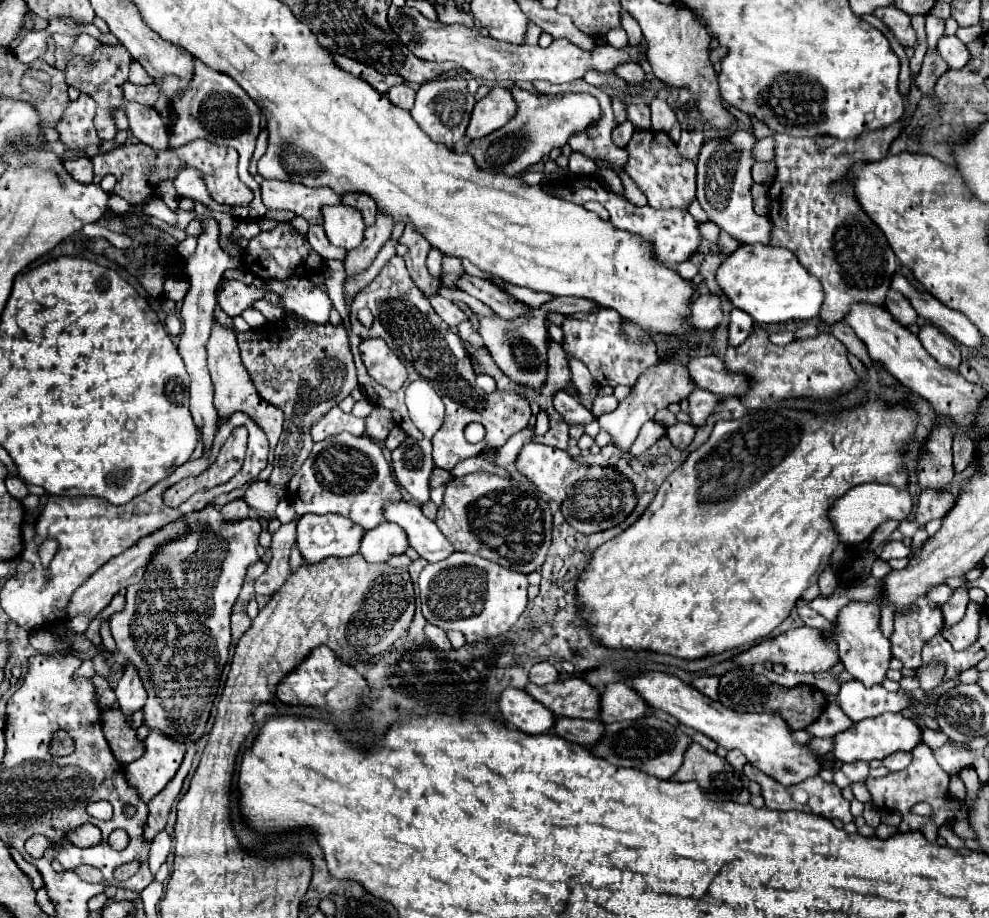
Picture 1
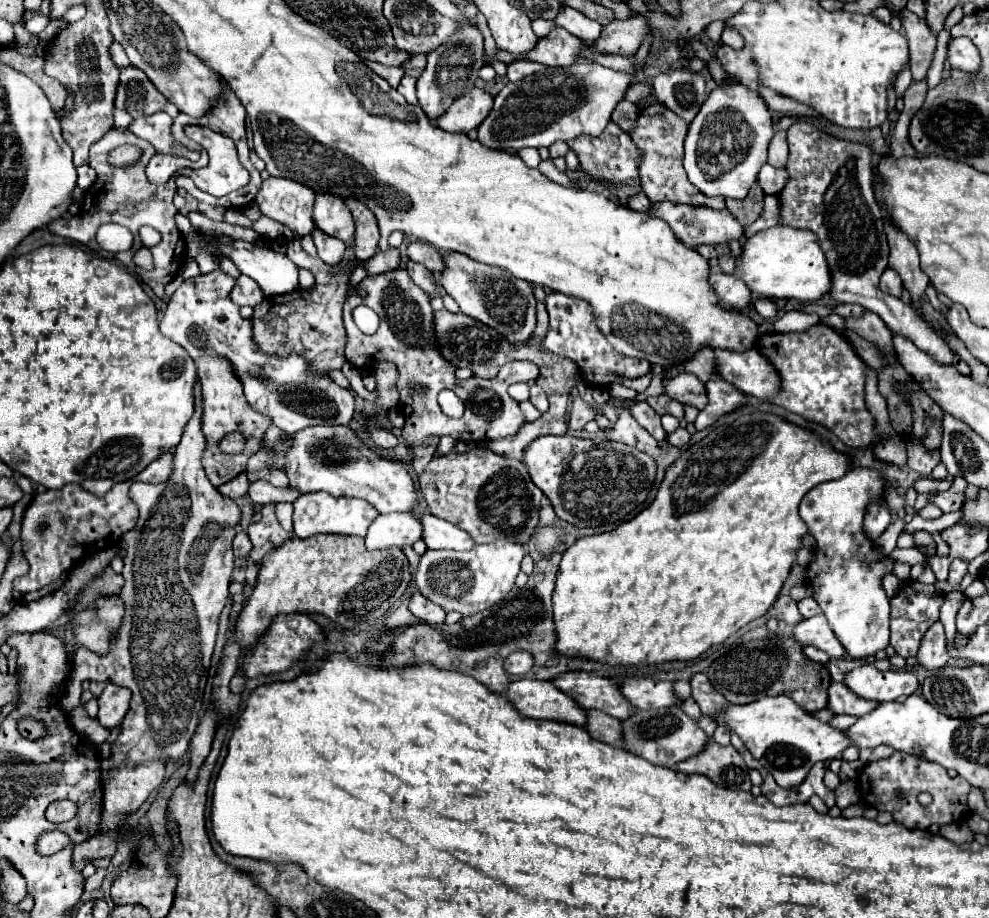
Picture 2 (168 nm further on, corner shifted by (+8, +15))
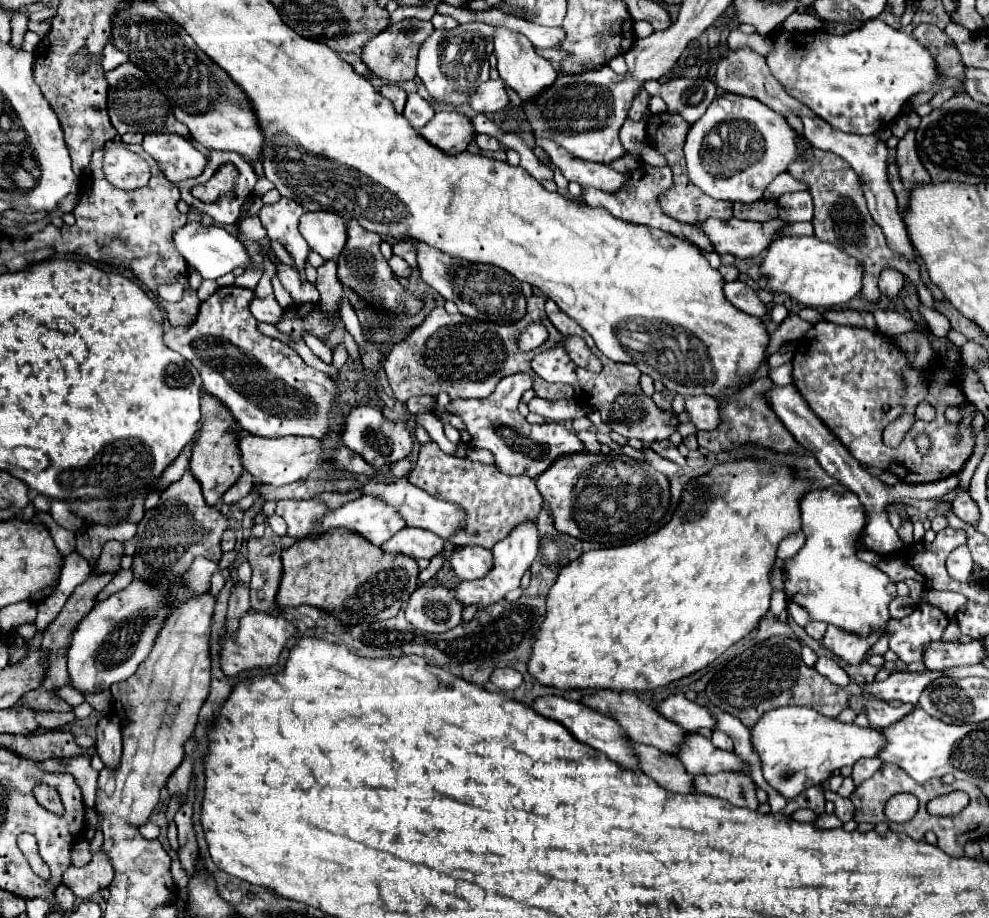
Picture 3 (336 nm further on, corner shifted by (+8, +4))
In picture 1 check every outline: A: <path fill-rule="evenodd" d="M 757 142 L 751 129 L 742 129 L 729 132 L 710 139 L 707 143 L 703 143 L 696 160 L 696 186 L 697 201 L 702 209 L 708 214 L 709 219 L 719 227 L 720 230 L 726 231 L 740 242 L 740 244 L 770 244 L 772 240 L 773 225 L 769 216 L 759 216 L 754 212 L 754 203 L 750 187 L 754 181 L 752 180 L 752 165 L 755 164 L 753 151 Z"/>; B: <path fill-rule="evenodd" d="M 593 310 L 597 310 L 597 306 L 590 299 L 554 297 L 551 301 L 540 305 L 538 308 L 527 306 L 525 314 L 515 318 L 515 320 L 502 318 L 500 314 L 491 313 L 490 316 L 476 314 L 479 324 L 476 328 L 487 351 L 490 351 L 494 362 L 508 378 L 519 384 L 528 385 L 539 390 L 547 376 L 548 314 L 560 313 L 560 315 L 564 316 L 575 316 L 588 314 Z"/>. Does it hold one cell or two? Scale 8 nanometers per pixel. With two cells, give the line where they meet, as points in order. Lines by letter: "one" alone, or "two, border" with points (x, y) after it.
A: one
B: one

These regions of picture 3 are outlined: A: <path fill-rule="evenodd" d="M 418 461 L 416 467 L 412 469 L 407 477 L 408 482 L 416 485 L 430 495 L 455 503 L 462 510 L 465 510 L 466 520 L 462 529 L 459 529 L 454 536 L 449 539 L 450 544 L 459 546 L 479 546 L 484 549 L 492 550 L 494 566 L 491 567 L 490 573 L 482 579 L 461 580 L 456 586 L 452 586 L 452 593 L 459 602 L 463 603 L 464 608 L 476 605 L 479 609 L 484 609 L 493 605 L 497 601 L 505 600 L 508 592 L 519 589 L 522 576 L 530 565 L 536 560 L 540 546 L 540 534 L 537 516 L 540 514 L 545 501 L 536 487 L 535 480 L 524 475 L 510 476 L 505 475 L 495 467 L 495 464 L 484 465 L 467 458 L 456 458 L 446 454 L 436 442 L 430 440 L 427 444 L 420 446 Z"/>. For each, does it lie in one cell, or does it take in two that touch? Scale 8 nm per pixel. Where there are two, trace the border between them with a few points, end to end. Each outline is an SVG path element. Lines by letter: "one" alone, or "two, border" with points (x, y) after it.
A: two, border (536, 518), (525, 519), (519, 523), (490, 549)

